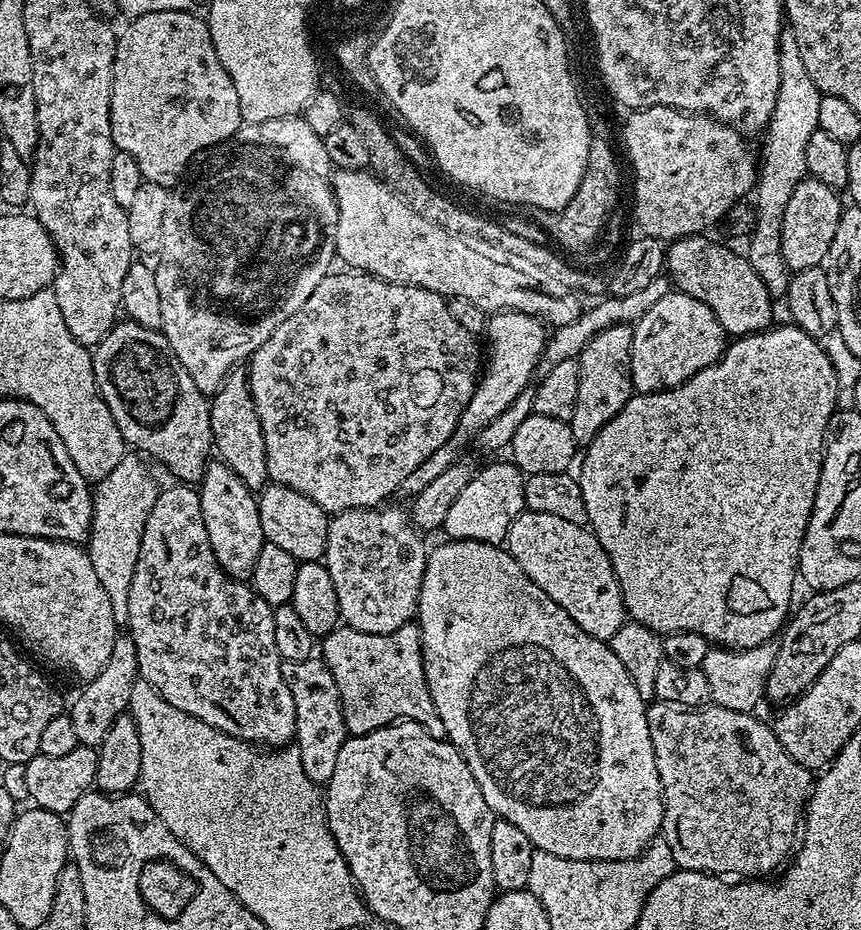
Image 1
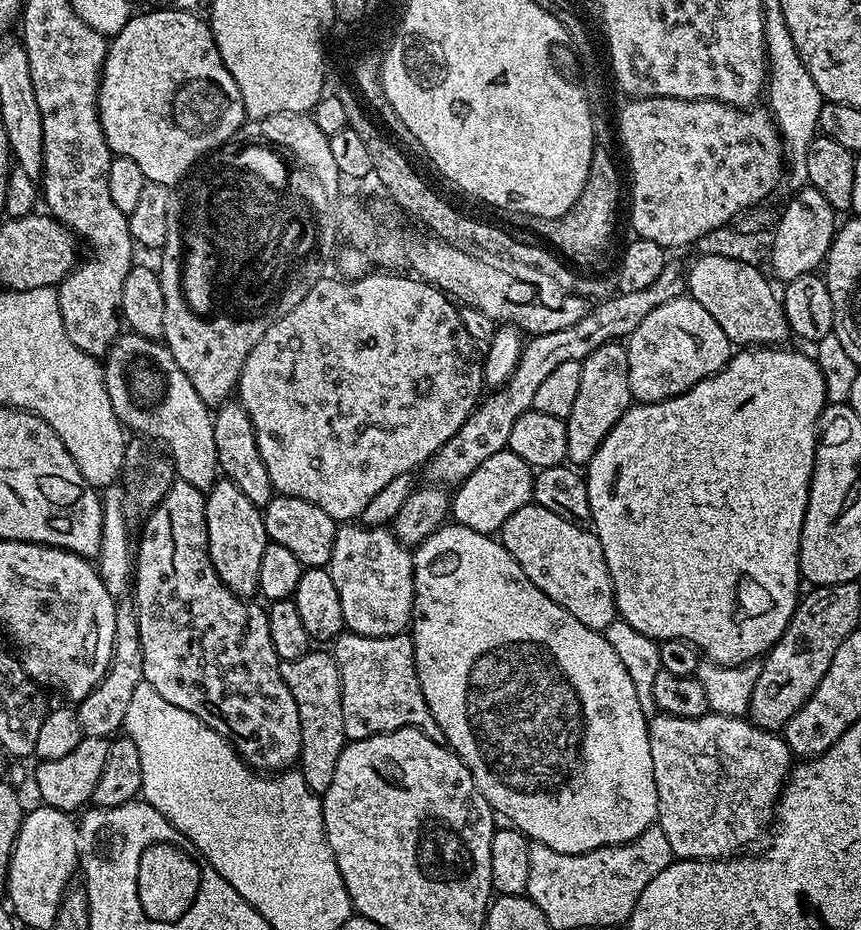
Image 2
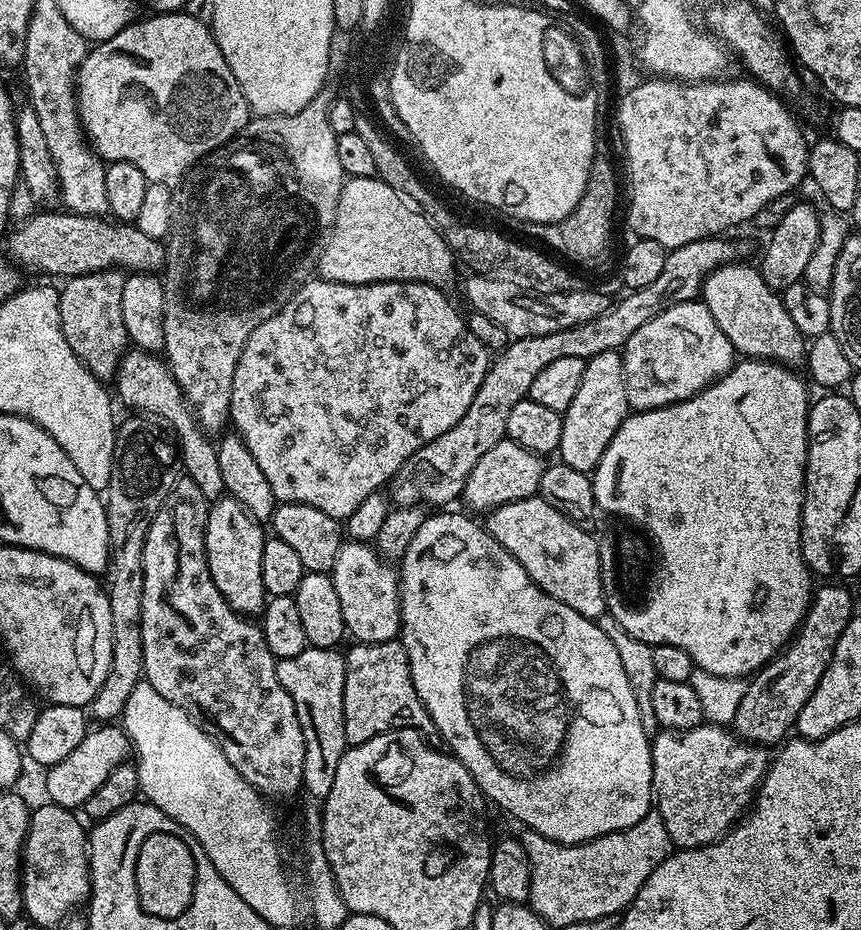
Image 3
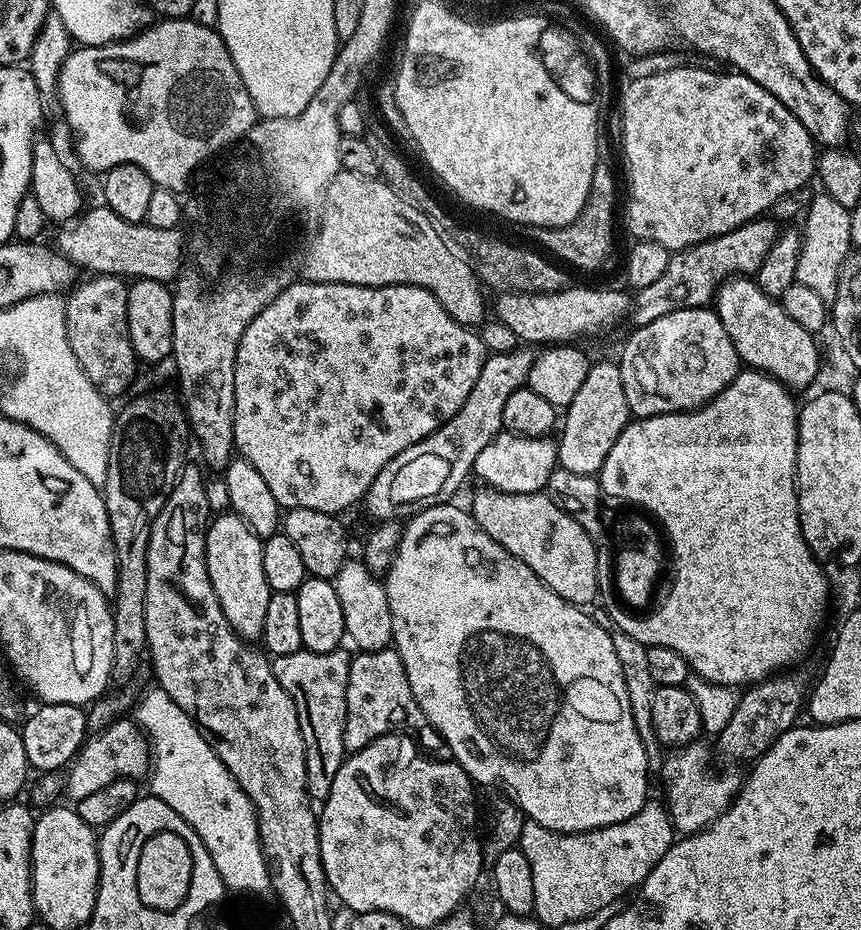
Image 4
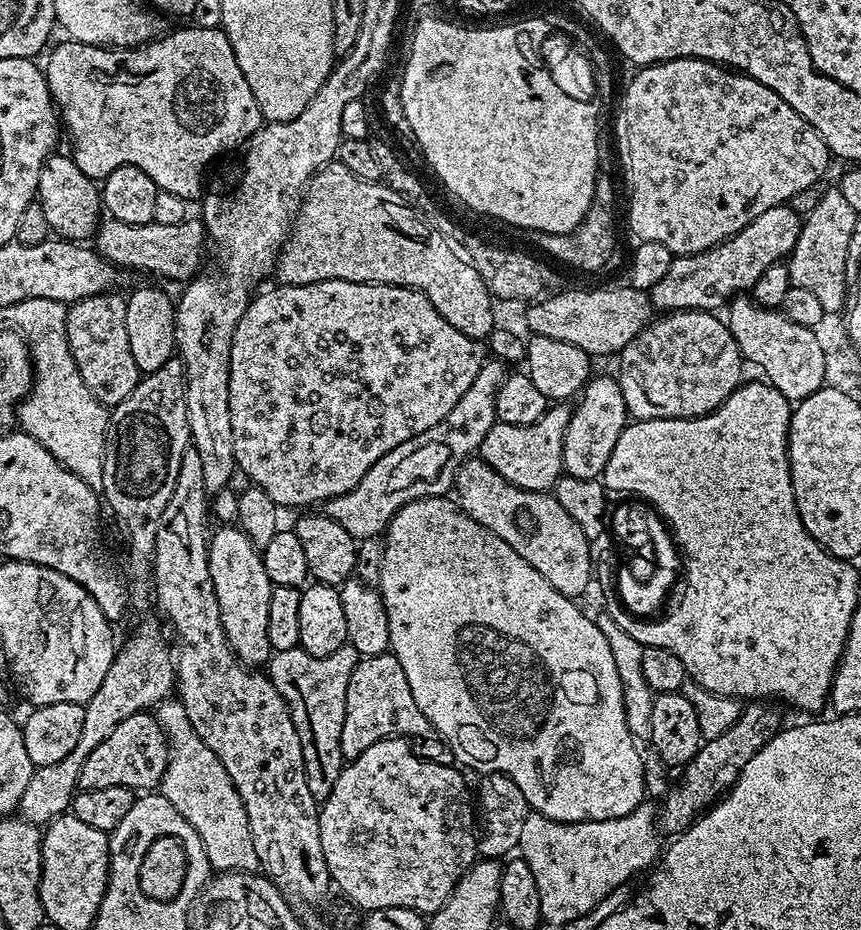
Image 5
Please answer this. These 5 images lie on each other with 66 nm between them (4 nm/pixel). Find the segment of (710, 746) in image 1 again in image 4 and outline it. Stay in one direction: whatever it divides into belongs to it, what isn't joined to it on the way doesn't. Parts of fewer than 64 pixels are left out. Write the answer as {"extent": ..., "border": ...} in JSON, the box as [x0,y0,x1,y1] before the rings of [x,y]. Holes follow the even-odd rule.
{"extent":[658,742,742,833],"border":[[[693,742],[669,751],[665,755],[664,764],[658,773],[659,779],[664,779],[664,800],[668,803],[666,816],[667,819],[672,821],[672,827],[677,833],[703,832],[709,824],[713,824],[731,806],[732,801],[736,799],[736,795],[740,792],[742,776],[739,776],[736,772],[719,772],[712,765],[713,749],[709,745],[708,748],[704,745],[704,742]]]}

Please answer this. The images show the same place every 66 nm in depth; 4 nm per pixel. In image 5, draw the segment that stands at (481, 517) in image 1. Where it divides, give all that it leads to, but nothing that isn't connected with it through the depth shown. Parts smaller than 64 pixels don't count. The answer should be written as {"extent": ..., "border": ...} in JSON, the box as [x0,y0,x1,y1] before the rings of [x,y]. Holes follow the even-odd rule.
{"extent":[478,402,572,492],"border":[[[556,402],[549,407],[542,419],[530,426],[510,426],[497,423],[482,439],[478,451],[479,459],[484,460],[506,482],[522,490],[548,492],[555,489],[557,480],[564,472],[564,435],[572,417],[572,408],[567,403]]]}

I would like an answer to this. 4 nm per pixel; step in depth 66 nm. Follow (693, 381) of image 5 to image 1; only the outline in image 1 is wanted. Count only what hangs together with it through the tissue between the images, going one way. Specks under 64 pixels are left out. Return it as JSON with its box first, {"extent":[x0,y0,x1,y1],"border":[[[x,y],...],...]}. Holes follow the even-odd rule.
{"extent":[632,290,726,394],"border":[[[670,290],[632,328],[632,387],[640,394],[676,388],[698,370],[715,364],[725,347],[726,333],[714,318],[714,310],[690,294]]]}

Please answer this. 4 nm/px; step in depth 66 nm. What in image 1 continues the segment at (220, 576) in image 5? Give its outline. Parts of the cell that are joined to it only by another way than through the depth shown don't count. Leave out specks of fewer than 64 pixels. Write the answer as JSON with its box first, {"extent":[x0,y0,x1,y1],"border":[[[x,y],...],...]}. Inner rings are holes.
{"extent":[198,462,265,581],"border":[[[219,462],[209,463],[204,470],[204,478],[198,485],[200,505],[206,522],[206,534],[210,534],[210,546],[214,550],[214,558],[222,566],[222,570],[233,580],[251,581],[254,574],[254,562],[258,562],[258,554],[265,544],[264,531],[260,521],[260,506],[254,493],[230,470],[225,464]]]}

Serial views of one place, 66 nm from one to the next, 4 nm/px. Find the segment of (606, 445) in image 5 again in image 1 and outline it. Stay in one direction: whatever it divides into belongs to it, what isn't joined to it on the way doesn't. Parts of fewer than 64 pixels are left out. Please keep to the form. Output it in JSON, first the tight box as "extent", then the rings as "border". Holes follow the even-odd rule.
{"extent":[572,324,633,446],"border":[[[626,324],[602,330],[582,350],[578,358],[578,402],[574,402],[572,433],[577,445],[587,446],[604,427],[626,406],[633,396],[632,387],[632,328]]]}

